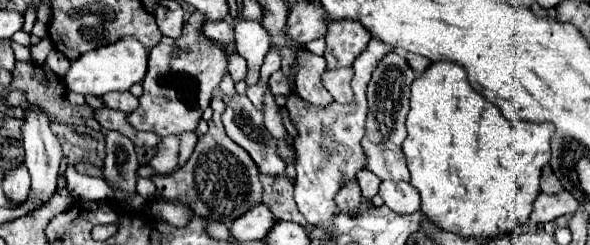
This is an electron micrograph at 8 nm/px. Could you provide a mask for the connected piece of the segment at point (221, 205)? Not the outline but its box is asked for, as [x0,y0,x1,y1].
[153,116,263,222]

